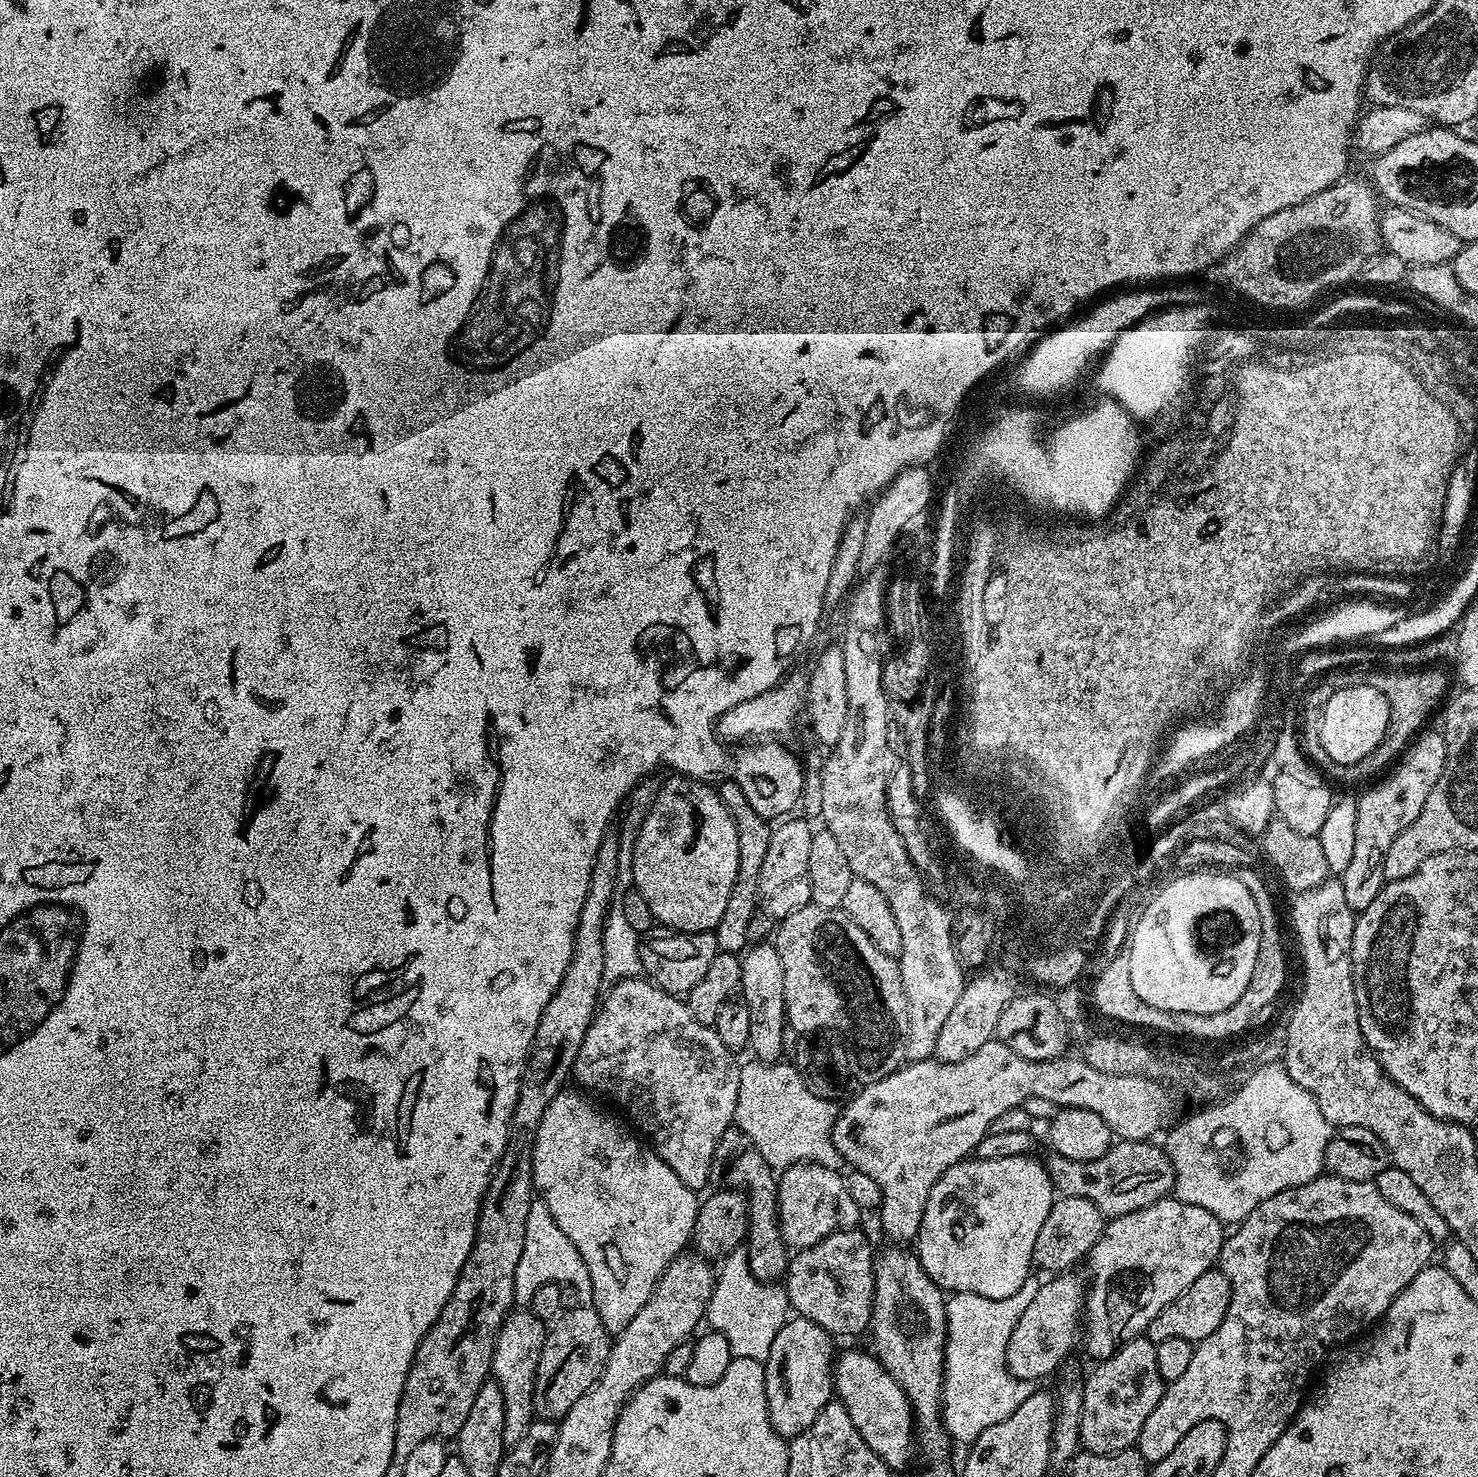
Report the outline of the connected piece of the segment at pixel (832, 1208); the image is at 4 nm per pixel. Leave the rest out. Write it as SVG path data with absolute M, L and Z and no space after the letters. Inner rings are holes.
M815 1163L792 1164L779 1173L776 1181L780 1233L789 1249L809 1248L822 1238L857 1227L862 1210L850 1198L847 1179L839 1171Z

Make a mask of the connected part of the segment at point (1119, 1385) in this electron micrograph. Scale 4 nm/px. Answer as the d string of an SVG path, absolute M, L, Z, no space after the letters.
M1141 1334L1121 1344L1113 1356L1099 1361L1095 1367L1082 1384L1080 1443L1083 1451L1114 1454L1136 1448L1142 1426L1146 1426L1146 1418L1150 1418L1154 1406L1158 1406L1166 1387L1162 1374L1158 1374L1156 1345Z

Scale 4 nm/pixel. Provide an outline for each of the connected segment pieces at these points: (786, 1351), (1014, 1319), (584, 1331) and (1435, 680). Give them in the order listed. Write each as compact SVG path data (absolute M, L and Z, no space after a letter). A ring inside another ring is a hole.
M793 1315L778 1330L774 1342L770 1346L770 1354L763 1361L764 1397L770 1414L770 1422L779 1436L791 1438L802 1434L818 1418L818 1414L830 1403L834 1396L832 1373L834 1368L834 1351L832 1352L833 1337L828 1335L822 1326L810 1322L805 1316Z
M1029 1274L1013 1296L1001 1300L973 1292L954 1292L947 1297L948 1345L944 1347L942 1419L944 1431L953 1441L971 1445L986 1426L1010 1418L1034 1391L1033 1381L1020 1380L1008 1369L1006 1346L1010 1334L1014 1334L1014 1326L1018 1326L1018 1318L1022 1318L1022 1310L1030 1306L1041 1283L1039 1275Z
M591 1306L561 1311L544 1334L542 1354L534 1378L534 1410L542 1420L559 1422L564 1415L600 1379L612 1340L602 1318Z
M1436 666L1427 668L1416 668L1407 672L1401 670L1398 672L1386 672L1382 668L1336 668L1331 673L1331 679L1340 681L1341 685L1346 684L1365 684L1374 686L1374 690L1382 690L1386 694L1386 702L1390 702L1390 722L1386 726L1386 734L1366 758L1362 758L1353 764L1334 764L1327 765L1328 772L1336 780L1341 780L1344 784L1367 785L1377 778L1385 775L1391 769L1392 765L1404 755L1408 745L1416 739L1418 733L1425 727L1428 715L1432 711L1439 709L1445 703L1449 695L1448 676Z

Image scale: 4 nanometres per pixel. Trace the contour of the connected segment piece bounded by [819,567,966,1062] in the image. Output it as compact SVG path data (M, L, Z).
M881 567L875 568L871 574L865 575L851 593L848 606L848 617L844 620L844 657L846 658L846 702L848 717L846 726L842 726L842 738L834 745L834 750L827 753L824 768L820 772L822 778L822 814L819 819L823 827L838 842L838 847L846 854L846 862L850 862L853 877L878 886L882 894L886 894L886 902L890 902L890 910L894 910L894 918L898 921L898 931L902 934L902 950L898 957L904 993L908 1002L908 1031L906 1038L905 1057L909 1061L927 1060L936 1051L938 1034L946 1023L946 1018L953 1012L958 998L966 983L965 970L956 967L952 954L951 941L948 936L948 916L945 915L932 900L925 899L924 892L917 883L913 869L916 866L913 857L899 829L896 820L888 811L888 806L882 806L882 786L887 786L891 776L889 769L889 751L886 745L889 731L894 727L893 709L888 709L890 696L884 689L884 680L880 674L880 663L886 659L886 639L884 627L881 625L880 600L882 595L882 578L879 577Z

